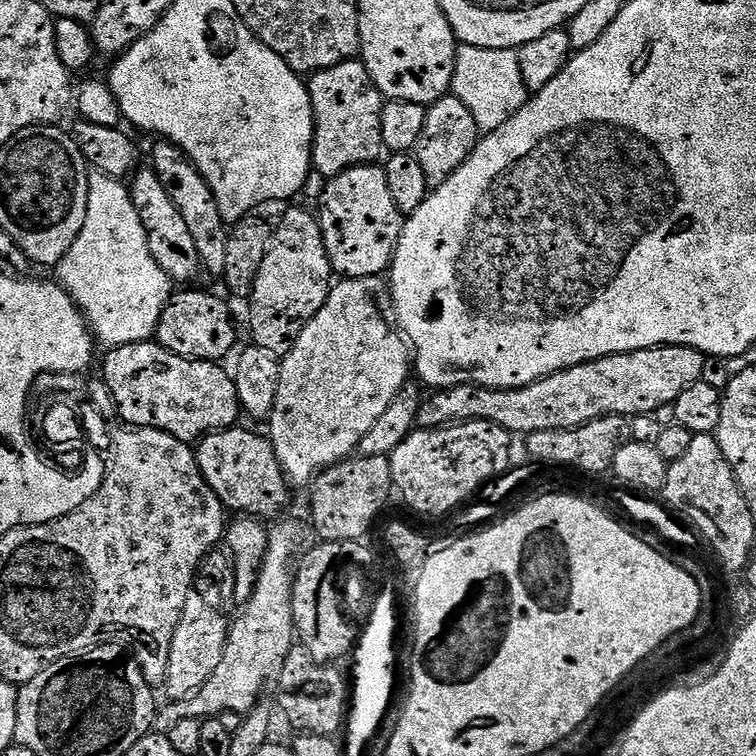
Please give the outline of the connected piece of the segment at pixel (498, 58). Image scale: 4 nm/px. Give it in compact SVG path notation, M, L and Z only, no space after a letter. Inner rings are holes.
M465 44L456 49L456 69L451 95L457 96L474 114L474 122L481 133L498 130L530 99L526 82L522 82L522 66L517 49L494 50Z

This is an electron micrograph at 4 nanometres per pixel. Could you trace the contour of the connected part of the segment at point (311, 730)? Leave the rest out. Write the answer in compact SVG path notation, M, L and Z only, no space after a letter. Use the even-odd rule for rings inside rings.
M294 644L280 668L277 682L278 702L295 731L317 736L334 736L339 728L341 731L348 710L347 681L345 684L336 669L318 666L310 649ZM314 684L318 691L309 693L305 690Z

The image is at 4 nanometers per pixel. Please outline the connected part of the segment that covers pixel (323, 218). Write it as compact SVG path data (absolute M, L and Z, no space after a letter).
M362 164L358 168L348 168L342 174L331 177L325 184L328 185L325 186L324 197L320 200L318 219L333 273L337 277L349 280L377 278L376 276L382 275L383 272L385 275L391 269L392 256L396 253L405 217L390 194L390 186L386 182L383 167Z

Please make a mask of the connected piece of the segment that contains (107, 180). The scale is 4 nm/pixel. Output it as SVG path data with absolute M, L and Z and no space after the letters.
M96 174L91 177L88 190L86 222L70 250L60 259L58 283L72 295L72 301L80 307L92 329L93 337L105 349L121 348L127 344L142 344L156 335L156 327L174 295L169 269L150 254L148 235L138 218L138 210L132 201L131 191L124 188L119 179Z

